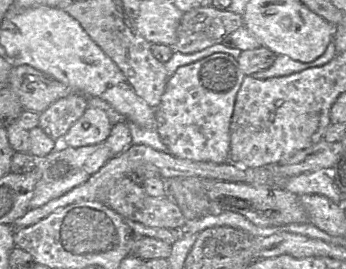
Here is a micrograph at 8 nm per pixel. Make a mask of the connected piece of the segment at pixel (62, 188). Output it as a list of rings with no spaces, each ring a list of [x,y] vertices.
[[[106,142],[77,148],[59,146],[48,156],[38,161],[39,180],[35,186],[29,208],[41,207],[80,186],[97,173],[112,157],[113,154]]]

